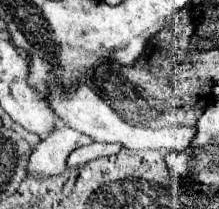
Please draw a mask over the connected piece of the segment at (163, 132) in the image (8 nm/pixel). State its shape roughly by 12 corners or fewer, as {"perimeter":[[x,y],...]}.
{"perimeter":[[88,85],[52,91],[64,125],[128,149],[184,151],[196,129],[132,127]]}

